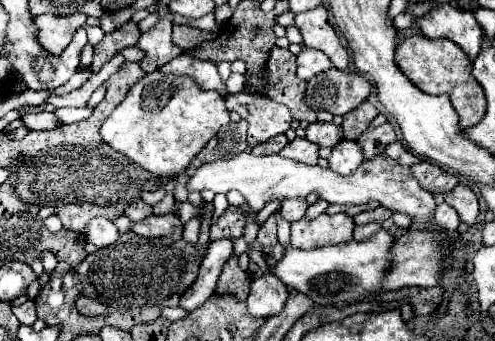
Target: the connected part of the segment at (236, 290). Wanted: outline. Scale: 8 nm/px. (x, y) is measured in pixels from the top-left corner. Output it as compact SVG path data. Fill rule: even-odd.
M232 253L232 257L228 259L228 263L224 265L220 279L218 279L218 287L216 287L216 295L224 295L230 293L240 301L246 301L248 291L250 291L250 277L246 271L240 269L238 265L238 255Z

